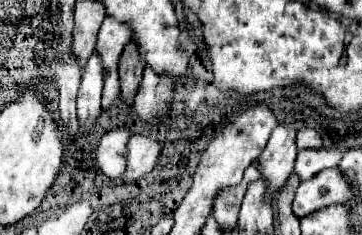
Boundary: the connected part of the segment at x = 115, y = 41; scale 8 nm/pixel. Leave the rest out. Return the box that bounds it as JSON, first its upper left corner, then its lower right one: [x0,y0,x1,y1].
[95,18,131,110]

